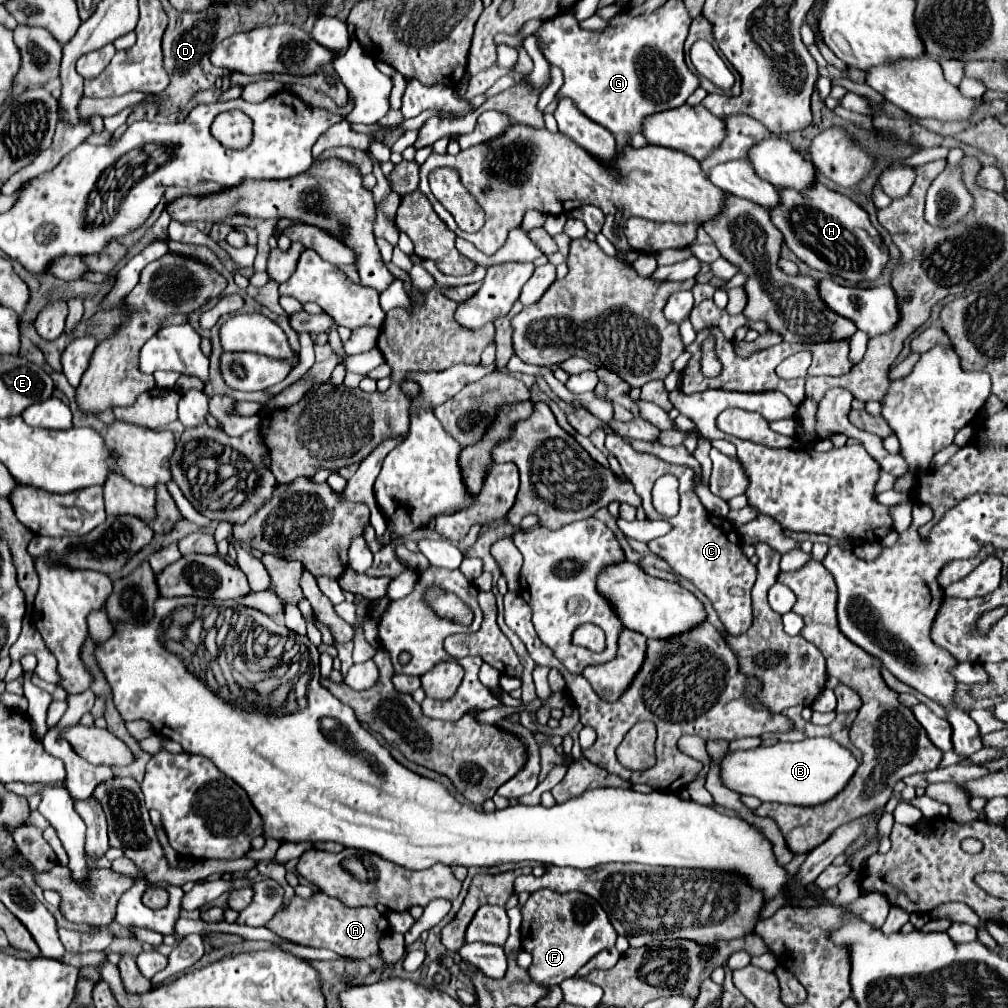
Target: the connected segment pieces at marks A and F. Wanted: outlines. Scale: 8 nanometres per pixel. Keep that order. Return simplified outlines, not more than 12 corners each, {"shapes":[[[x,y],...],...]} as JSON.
{"shapes":[[[296,895],[266,927],[356,959],[390,933],[376,907]],[[540,889],[522,907],[522,947],[542,985],[560,985],[614,947],[584,893]]]}

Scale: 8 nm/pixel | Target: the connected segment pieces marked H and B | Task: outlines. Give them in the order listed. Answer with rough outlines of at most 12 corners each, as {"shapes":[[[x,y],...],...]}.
{"shapes":[[[816,183],[772,223],[800,261],[850,283],[888,249],[868,213]],[[830,737],[728,753],[740,795],[822,805],[854,777]]]}

